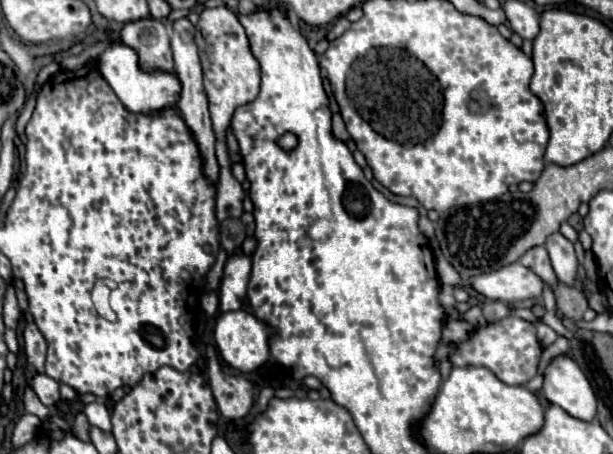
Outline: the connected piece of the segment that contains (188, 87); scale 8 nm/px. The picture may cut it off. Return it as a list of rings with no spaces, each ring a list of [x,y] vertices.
[[[188,16],[180,18],[174,22],[174,34],[170,38],[170,44],[172,44],[172,52],[174,52],[174,62],[176,62],[176,74],[178,74],[178,80],[180,80],[180,100],[178,100],[178,110],[184,118],[184,122],[188,124],[188,128],[192,130],[198,146],[200,146],[200,152],[202,152],[202,158],[204,158],[204,174],[216,182],[218,180],[218,162],[216,162],[216,156],[214,156],[214,132],[212,132],[212,122],[210,122],[210,114],[208,114],[208,98],[206,98],[206,92],[204,92],[204,86],[202,86],[202,68],[200,68],[200,58],[198,58],[198,48],[196,48],[196,42],[194,42],[194,24],[188,20]]]

